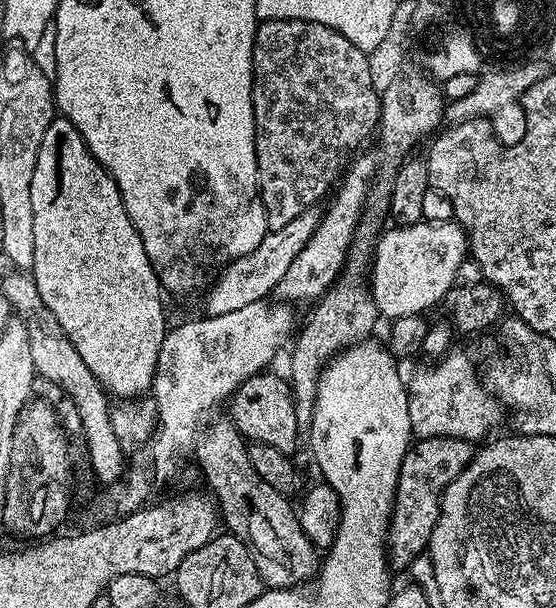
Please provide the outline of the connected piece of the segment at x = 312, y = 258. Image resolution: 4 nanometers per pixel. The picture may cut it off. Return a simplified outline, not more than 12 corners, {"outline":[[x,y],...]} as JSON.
{"outline":[[362,155],[316,233],[280,277],[279,300],[309,304],[346,264],[373,181]]}

